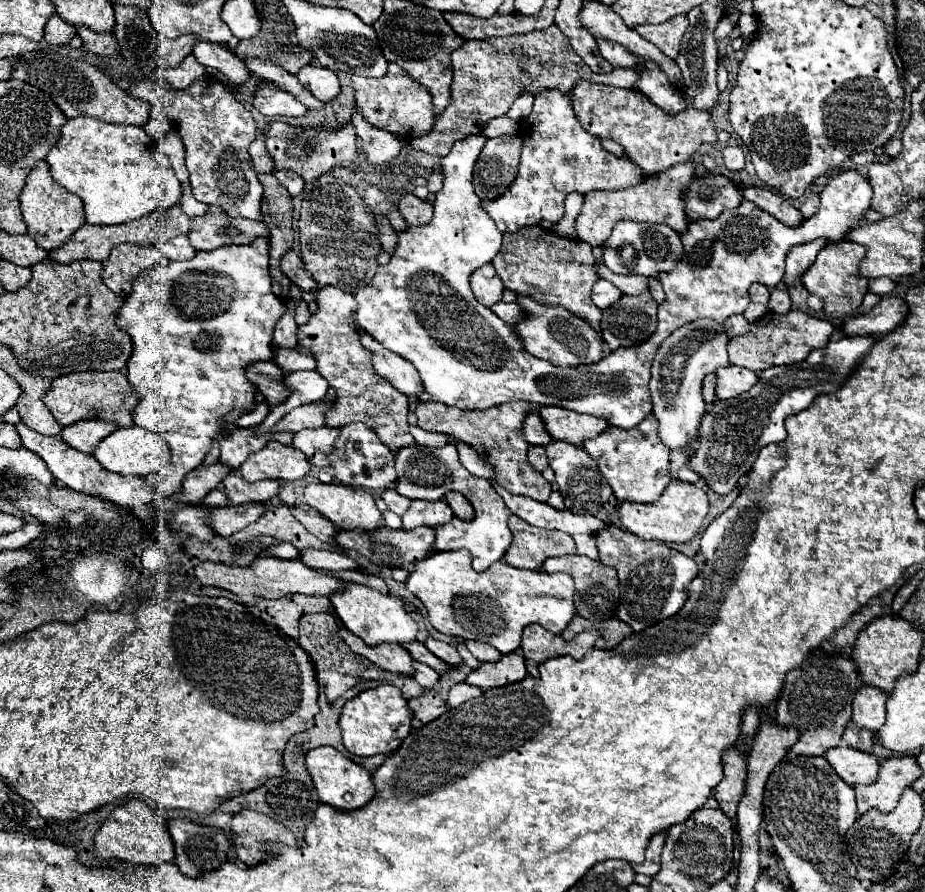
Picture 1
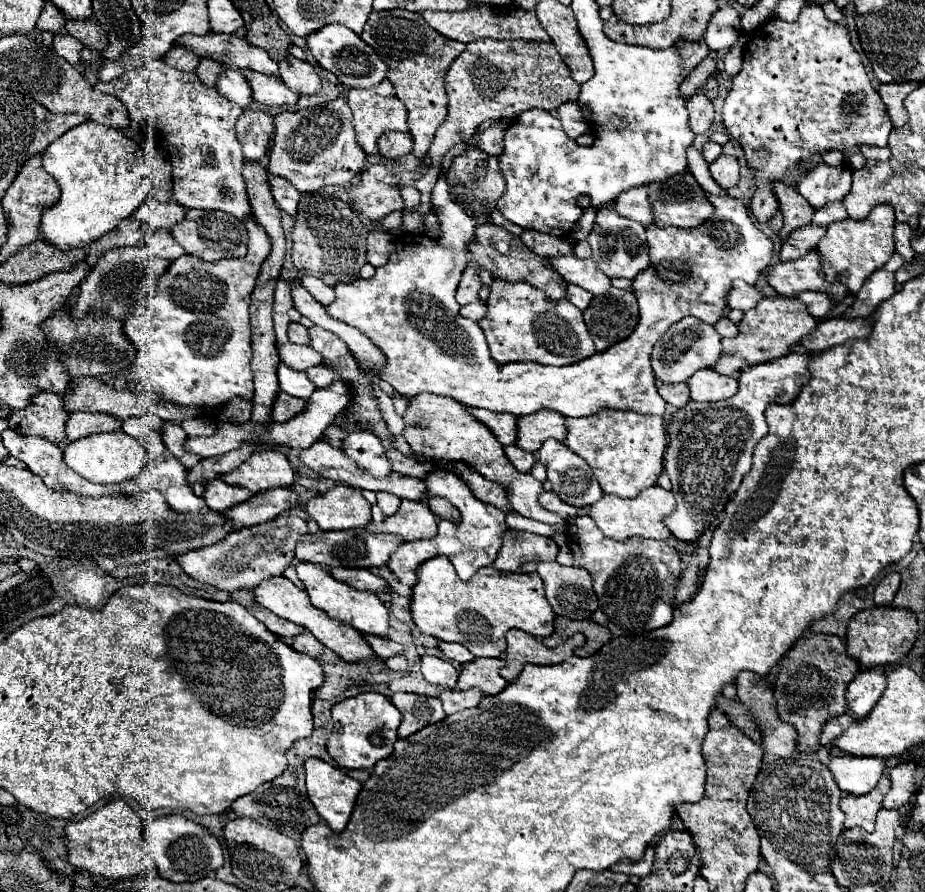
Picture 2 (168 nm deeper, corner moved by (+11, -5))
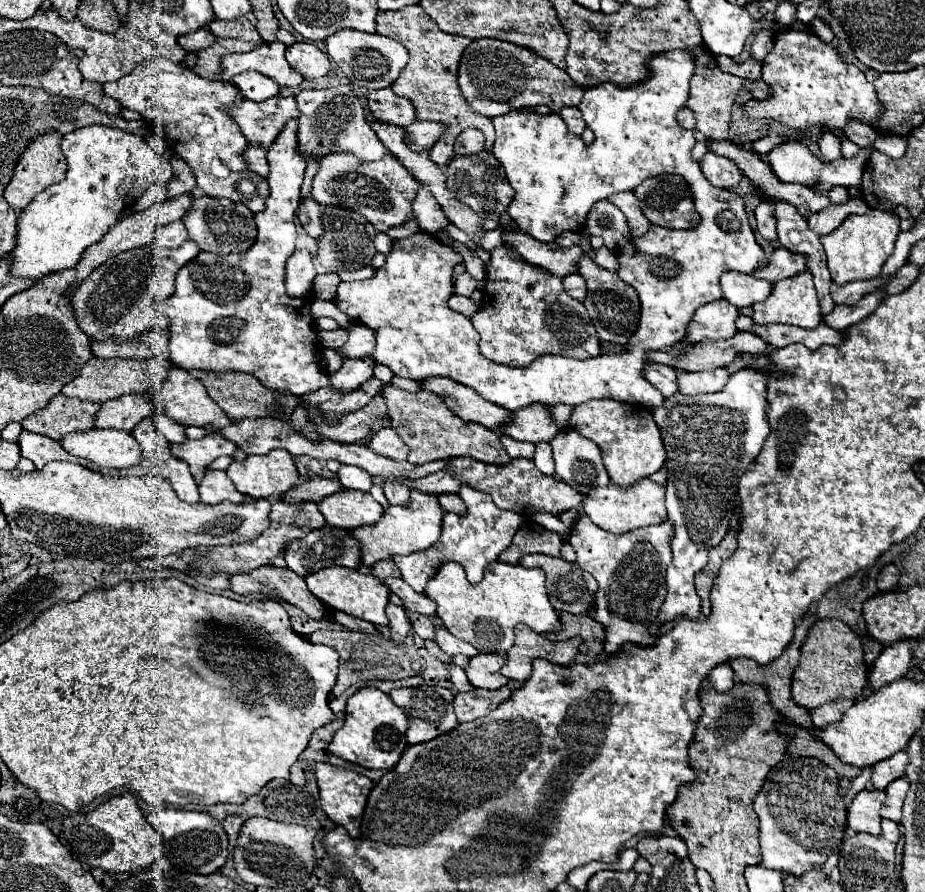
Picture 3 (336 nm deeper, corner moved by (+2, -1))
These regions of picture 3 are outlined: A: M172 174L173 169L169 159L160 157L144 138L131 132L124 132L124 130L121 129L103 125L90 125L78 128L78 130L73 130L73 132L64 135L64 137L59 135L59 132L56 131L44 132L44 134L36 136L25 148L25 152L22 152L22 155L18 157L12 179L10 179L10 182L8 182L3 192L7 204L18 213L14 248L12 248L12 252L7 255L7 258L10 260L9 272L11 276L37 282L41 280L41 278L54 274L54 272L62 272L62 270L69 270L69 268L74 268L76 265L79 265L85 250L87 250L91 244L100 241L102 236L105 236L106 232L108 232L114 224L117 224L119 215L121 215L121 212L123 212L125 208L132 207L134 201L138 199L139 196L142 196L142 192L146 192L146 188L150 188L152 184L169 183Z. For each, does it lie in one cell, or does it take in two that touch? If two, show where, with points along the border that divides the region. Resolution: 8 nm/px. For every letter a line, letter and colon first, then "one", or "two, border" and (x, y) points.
A: two, border (63, 137), (60, 148), (67, 165), (65, 175), (40, 191), (18, 213)

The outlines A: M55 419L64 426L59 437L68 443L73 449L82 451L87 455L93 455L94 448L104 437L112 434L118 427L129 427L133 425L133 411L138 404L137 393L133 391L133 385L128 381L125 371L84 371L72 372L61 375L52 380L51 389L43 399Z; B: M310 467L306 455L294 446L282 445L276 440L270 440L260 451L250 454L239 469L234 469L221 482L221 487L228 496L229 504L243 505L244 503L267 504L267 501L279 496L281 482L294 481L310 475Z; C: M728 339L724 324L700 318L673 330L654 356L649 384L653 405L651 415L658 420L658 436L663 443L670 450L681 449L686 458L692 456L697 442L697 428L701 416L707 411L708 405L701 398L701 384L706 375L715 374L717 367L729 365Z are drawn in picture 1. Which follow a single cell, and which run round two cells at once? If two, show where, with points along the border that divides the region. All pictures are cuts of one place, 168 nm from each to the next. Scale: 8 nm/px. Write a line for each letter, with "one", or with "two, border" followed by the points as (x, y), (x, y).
A: two, border (64, 426), (76, 420), (89, 417), (105, 418), (118, 426)
B: two, border (238, 469), (240, 475), (250, 482), (270, 478), (280, 482)
C: one

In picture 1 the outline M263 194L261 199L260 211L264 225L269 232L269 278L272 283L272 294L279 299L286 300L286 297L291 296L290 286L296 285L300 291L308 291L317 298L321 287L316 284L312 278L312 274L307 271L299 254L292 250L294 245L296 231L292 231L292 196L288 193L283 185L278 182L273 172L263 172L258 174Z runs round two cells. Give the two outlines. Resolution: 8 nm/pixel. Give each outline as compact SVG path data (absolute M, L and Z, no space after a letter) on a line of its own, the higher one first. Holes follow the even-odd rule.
M263 172L258 174L261 187L263 187L263 194L261 199L260 211L264 225L269 232L269 278L272 283L272 294L279 299L286 300L286 297L291 296L290 279L283 273L281 268L281 259L292 250L294 245L296 231L292 231L292 196L288 193L283 185L278 182L273 172Z
M294 250L288 251L281 259L281 268L283 268L284 275L290 279L291 284L296 285L300 291L312 293L313 297L317 298L321 287L316 284L312 274L307 271L299 254Z

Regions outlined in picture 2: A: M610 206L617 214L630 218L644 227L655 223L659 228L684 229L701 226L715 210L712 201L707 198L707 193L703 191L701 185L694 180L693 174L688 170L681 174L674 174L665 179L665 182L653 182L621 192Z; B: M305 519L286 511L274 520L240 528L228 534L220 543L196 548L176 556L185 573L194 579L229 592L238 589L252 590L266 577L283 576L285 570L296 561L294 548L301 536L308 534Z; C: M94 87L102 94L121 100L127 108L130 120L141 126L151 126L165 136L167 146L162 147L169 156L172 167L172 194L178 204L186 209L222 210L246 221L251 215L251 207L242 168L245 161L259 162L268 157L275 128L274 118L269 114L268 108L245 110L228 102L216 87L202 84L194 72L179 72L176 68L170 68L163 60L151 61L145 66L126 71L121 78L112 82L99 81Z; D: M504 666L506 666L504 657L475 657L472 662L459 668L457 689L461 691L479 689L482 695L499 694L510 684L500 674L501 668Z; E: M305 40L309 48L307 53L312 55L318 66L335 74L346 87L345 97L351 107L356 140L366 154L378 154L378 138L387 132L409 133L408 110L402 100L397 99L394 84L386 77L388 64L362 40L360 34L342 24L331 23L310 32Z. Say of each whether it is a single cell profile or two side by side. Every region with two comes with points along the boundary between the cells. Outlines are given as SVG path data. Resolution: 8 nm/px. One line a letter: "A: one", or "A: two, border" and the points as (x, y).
A: two, border (648, 185), (648, 202), (653, 212), (654, 222)
B: one
C: two, border (245, 110), (236, 120), (235, 135), (241, 147), (242, 155), (246, 160)
D: one
E: two, border (385, 76), (381, 81), (370, 87), (350, 87), (347, 90)

